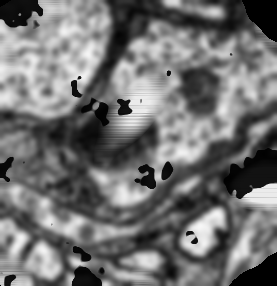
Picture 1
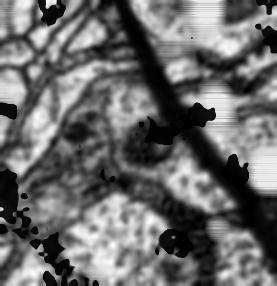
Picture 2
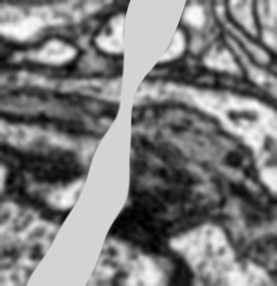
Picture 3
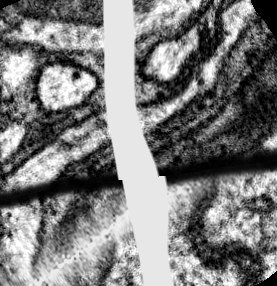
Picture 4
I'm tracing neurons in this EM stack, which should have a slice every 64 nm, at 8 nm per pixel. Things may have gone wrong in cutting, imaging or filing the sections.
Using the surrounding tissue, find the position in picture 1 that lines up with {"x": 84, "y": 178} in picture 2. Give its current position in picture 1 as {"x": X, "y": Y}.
{"x": 52, "y": 143}

